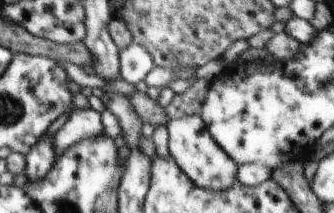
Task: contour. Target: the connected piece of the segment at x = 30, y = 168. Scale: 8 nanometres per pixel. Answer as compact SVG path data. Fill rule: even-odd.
M42 136L36 146L32 146L32 150L26 154L25 174L28 182L42 182L46 178L46 174L52 170L54 162L56 162L56 154L52 148L53 136Z

